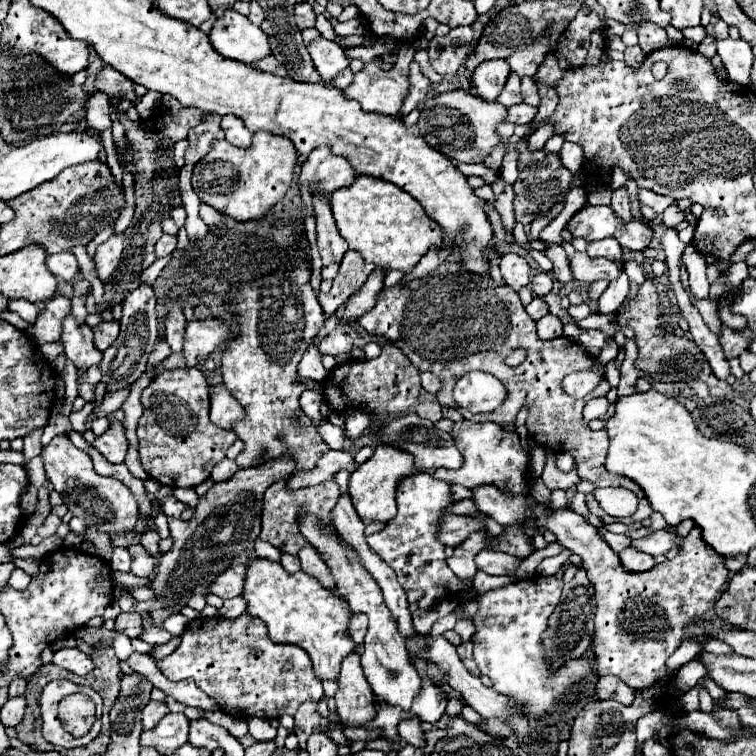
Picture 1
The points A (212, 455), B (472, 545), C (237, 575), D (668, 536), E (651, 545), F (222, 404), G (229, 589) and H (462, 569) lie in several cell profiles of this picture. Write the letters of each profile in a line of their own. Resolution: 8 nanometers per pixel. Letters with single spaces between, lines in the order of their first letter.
A
B H
C G
D E
F

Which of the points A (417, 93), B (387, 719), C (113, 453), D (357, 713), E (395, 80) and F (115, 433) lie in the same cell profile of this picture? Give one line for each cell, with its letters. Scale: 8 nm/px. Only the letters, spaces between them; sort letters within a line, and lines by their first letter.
A
B
C F
D
E

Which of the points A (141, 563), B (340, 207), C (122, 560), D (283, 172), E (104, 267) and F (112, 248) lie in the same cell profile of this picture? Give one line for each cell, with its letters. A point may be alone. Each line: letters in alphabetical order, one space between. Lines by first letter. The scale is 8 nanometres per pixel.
A
B
C
D
E F

